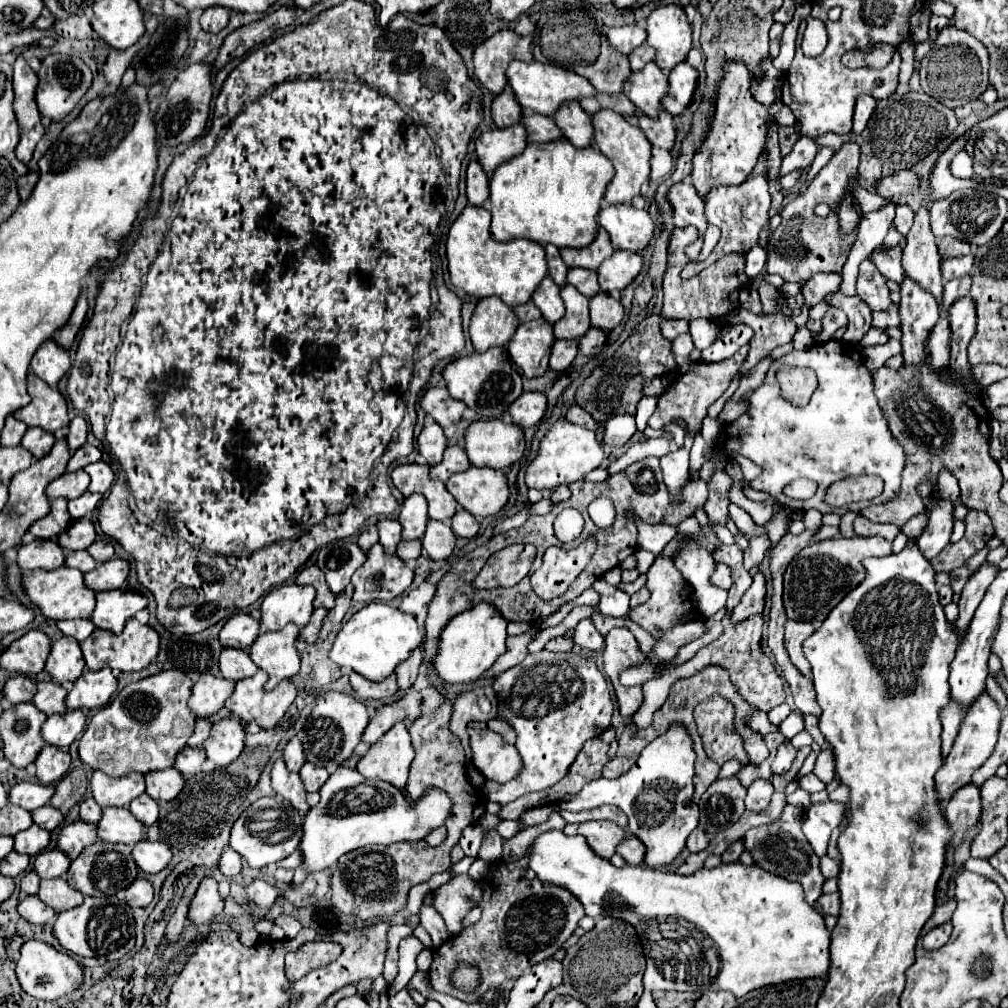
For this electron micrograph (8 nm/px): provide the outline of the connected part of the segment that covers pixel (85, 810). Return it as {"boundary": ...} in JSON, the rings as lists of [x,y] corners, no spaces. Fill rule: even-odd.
{"boundary":[[[87,797],[81,807],[79,807],[79,817],[81,821],[87,823],[97,823],[97,819],[101,817],[101,807],[97,807],[97,803],[93,803],[93,797]]]}

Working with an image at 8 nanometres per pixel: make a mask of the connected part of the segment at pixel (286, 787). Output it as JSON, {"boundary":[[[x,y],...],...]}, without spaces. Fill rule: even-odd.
{"boundary":[[[279,757],[273,765],[273,771],[271,771],[271,783],[273,783],[273,789],[277,791],[277,795],[285,797],[287,801],[291,801],[291,805],[301,813],[305,815],[309,811],[309,805],[305,801],[305,789],[303,789],[303,783],[301,783],[301,777],[297,773],[291,773],[287,771],[283,759]]]}

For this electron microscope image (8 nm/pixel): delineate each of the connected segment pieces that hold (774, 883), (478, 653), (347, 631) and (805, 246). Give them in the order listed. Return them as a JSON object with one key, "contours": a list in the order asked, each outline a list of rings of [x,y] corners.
{"contours":[[[[557,829],[539,835],[529,849],[529,867],[537,877],[569,889],[593,919],[611,915],[625,919],[643,933],[649,919],[677,915],[703,931],[717,947],[721,963],[717,977],[709,985],[711,991],[725,989],[743,997],[757,987],[817,977],[829,969],[831,933],[825,927],[823,915],[805,903],[799,883],[781,879],[755,863],[721,863],[713,869],[703,867],[693,875],[633,865],[617,869],[607,859],[593,855],[581,835],[567,837]]],[[[479,603],[477,607],[455,615],[441,633],[439,653],[435,657],[439,677],[445,683],[471,683],[479,679],[495,663],[495,659],[505,653],[505,639],[507,621],[495,607],[489,607],[489,603]]],[[[369,603],[341,627],[329,651],[329,659],[339,667],[351,667],[365,679],[381,681],[389,677],[405,657],[409,657],[413,647],[423,647],[423,641],[425,635],[419,631],[413,615],[407,615],[385,603]]],[[[845,143],[833,155],[833,159],[817,173],[817,177],[809,183],[809,187],[783,207],[781,225],[773,231],[767,243],[767,265],[765,265],[767,273],[777,273],[785,281],[795,281],[795,283],[805,283],[811,275],[821,271],[841,273],[841,267],[849,255],[849,247],[857,231],[843,239],[839,233],[837,215],[831,213],[827,217],[819,217],[815,215],[815,207],[819,203],[835,207],[839,203],[839,199],[849,191],[849,177],[857,175],[857,163],[859,163],[859,145]]]]}

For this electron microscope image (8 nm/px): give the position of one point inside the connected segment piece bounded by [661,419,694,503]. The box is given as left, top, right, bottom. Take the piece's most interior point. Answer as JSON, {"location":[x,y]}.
{"location":[675,466]}

